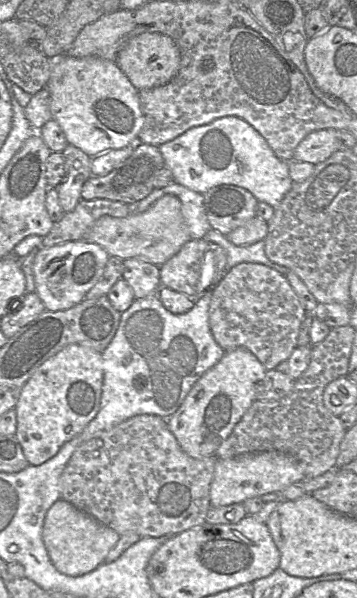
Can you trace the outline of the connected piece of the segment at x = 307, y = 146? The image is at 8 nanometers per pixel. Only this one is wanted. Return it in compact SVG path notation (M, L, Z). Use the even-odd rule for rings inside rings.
M323 129L308 134L295 148L293 159L313 165L327 160L338 151L335 129Z

